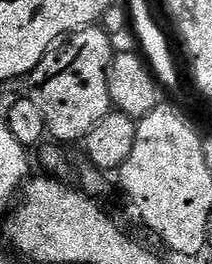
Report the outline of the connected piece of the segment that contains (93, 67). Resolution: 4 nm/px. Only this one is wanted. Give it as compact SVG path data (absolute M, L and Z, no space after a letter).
M86 27L78 29L38 63L31 74L33 86L27 90L27 96L42 111L50 138L84 142L95 123L99 123L99 119L111 111L109 69L113 66L114 56L109 33L101 27Z

